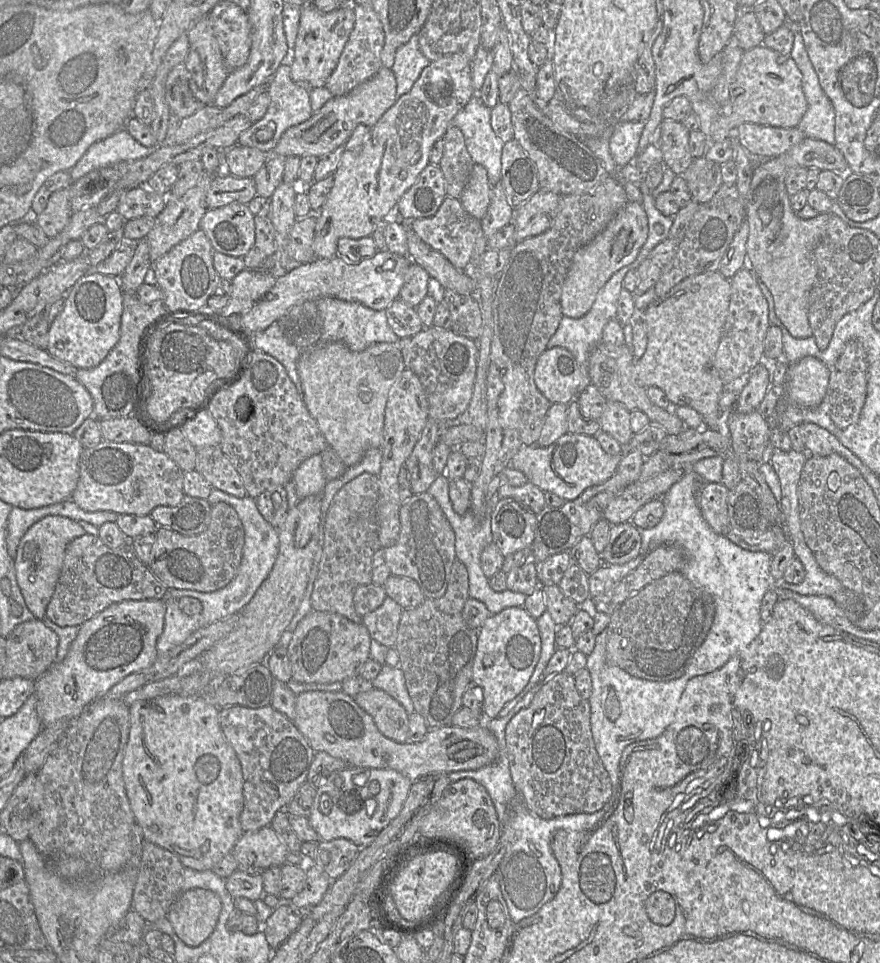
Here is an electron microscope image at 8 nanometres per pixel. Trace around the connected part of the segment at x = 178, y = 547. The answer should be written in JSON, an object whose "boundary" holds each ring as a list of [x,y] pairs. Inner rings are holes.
{"boundary":[[[224,502],[211,506],[210,522],[200,534],[185,536],[169,528],[158,527],[155,536],[153,559],[148,567],[167,588],[213,592],[225,587],[237,574],[244,547],[244,529],[235,509]]]}

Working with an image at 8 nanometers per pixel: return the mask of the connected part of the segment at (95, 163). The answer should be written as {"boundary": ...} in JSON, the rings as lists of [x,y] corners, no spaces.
{"boundary":[[[126,129],[119,130],[88,148],[69,171],[71,179],[76,181],[93,170],[147,157],[153,149],[140,144]]]}

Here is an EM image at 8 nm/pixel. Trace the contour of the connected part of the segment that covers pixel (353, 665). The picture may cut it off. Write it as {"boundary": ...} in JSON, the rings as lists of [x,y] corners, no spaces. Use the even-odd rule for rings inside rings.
{"boundary":[[[312,610],[297,625],[287,647],[291,664],[292,678],[301,683],[329,684],[360,676],[361,670],[370,655],[371,636],[363,623],[354,623],[346,617],[331,613]]]}

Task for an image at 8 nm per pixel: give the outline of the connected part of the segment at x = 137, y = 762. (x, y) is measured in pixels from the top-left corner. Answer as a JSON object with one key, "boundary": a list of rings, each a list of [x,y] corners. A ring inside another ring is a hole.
{"boundary":[[[162,695],[151,699],[135,701],[130,707],[130,730],[122,760],[122,775],[131,810],[143,832],[144,841],[152,842],[173,853],[184,867],[197,871],[212,870],[228,853],[244,831],[240,814],[244,805],[243,775],[240,762],[232,746],[226,740],[219,724],[219,708],[200,697]]]}

